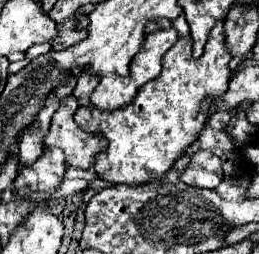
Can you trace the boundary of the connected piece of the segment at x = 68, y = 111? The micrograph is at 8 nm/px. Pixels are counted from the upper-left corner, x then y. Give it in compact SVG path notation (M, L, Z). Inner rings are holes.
M68 96L60 102L60 108L52 116L52 126L44 138L44 144L48 148L62 148L68 166L88 170L94 162L94 156L106 150L106 140L90 136L78 128L78 124L74 122L76 108L78 102L74 102L74 96Z

